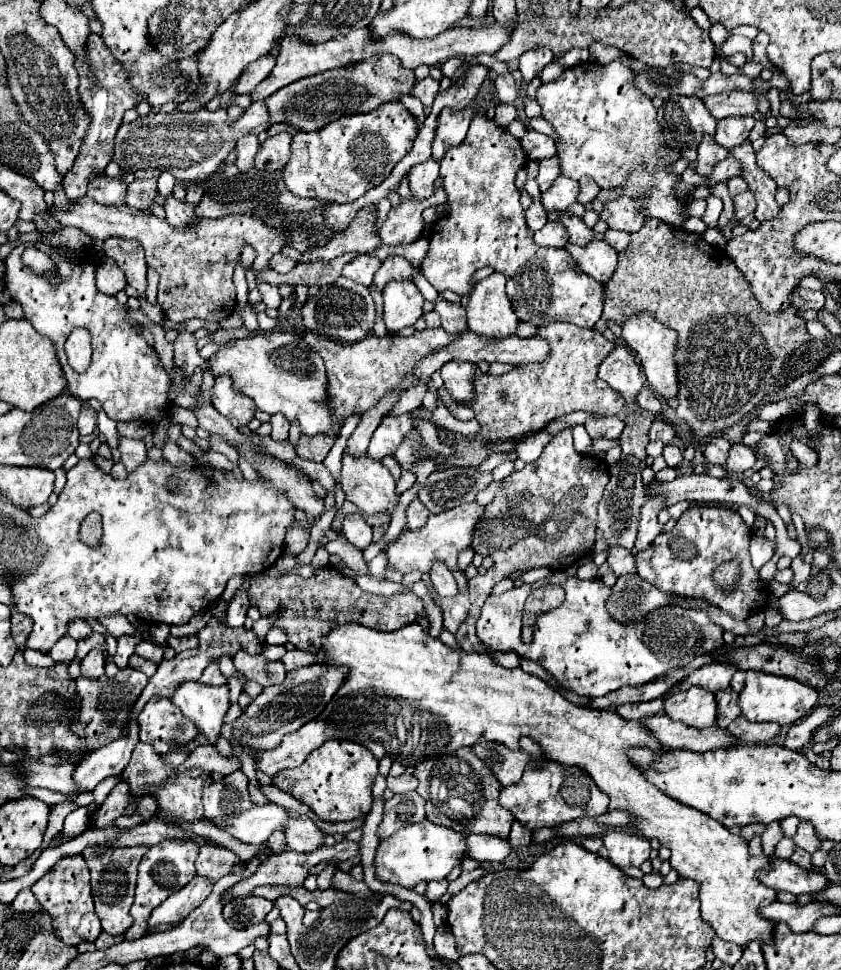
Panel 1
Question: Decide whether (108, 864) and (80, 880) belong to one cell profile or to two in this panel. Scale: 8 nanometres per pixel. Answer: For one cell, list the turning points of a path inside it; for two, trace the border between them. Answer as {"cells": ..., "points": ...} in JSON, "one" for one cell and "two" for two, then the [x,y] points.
{"cells":"two","points":[[84,855],[90,871],[90,884],[93,896],[94,910],[96,916],[98,916],[99,921],[101,922],[101,927],[103,931]]}

